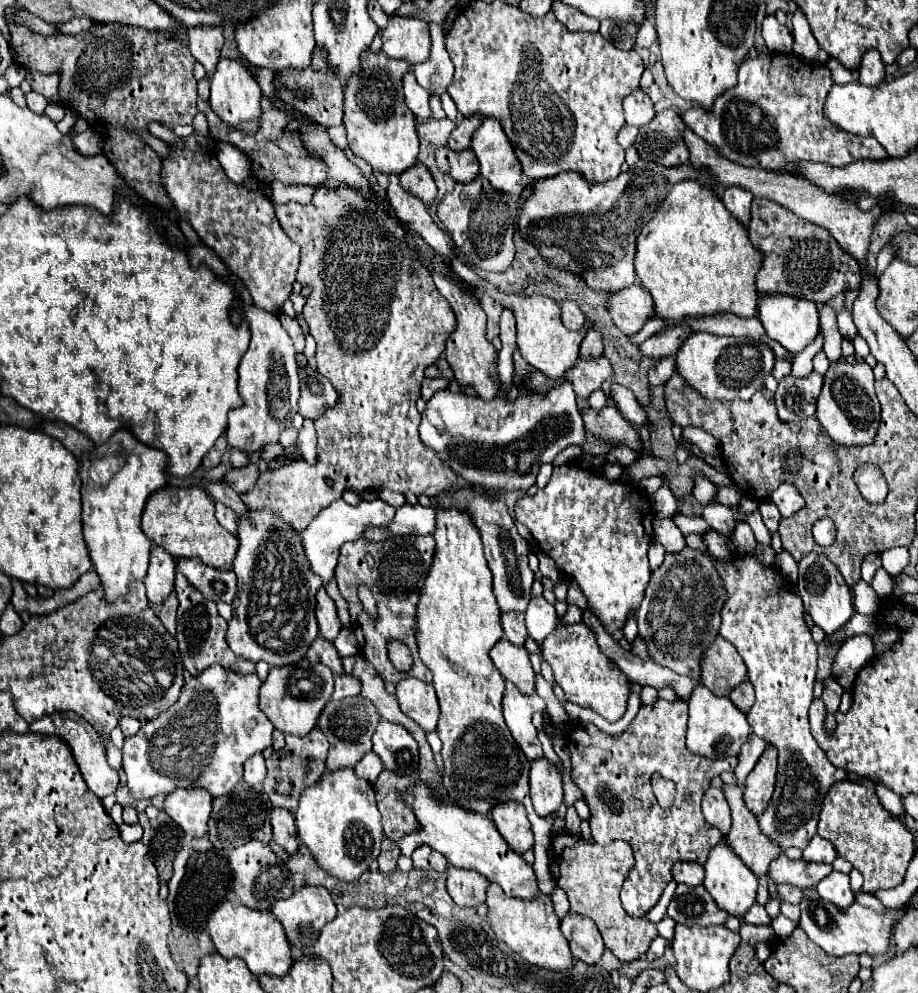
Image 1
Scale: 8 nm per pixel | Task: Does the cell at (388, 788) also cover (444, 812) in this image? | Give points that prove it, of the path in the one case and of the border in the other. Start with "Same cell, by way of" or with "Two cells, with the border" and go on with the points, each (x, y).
Two cells, with the border (399, 844), (407, 834), (420, 829), (418, 818), (414, 812), (411, 812), (410, 805), (406, 803), (406, 800), (403, 800), (401, 793)

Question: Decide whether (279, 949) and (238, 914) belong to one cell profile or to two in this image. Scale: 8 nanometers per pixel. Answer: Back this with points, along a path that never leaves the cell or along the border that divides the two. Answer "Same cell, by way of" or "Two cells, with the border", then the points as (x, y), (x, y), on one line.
Same cell, by way of (260, 930)

